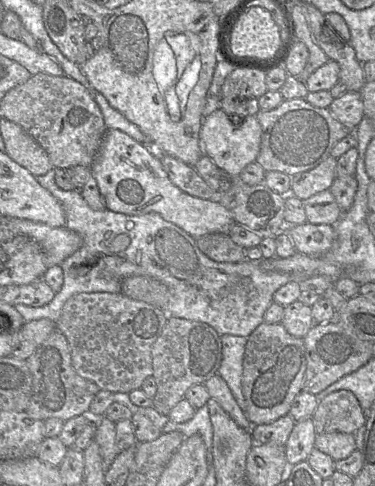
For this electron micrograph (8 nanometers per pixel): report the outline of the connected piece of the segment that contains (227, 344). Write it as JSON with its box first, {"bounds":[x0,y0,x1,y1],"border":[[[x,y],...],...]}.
{"bounds":[217,334,247,413],"border":[[[225,334],[221,336],[222,360],[217,374],[227,383],[239,407],[245,413],[245,398],[242,391],[243,358],[247,338]]]}

